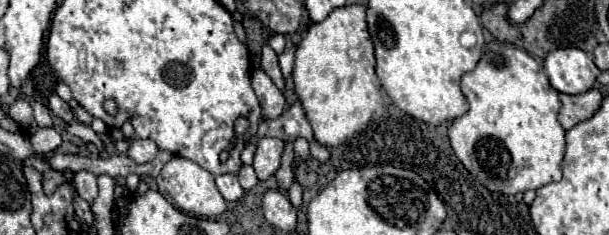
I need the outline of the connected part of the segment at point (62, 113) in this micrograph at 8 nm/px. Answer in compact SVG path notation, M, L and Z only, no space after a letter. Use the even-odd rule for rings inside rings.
M53 93L53 95L49 97L49 107L51 107L51 111L53 111L57 117L61 117L65 123L71 123L73 113L71 113L69 105L67 105L57 93Z

